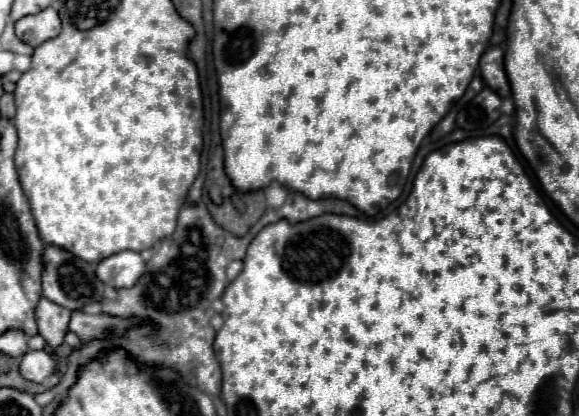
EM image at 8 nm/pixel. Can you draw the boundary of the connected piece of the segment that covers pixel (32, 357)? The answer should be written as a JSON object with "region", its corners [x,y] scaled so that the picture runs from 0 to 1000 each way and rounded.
{"region":[[[45,844],[35,863],[35,901],[48,916],[73,921],[97,887],[97,868],[79,844]]]}

